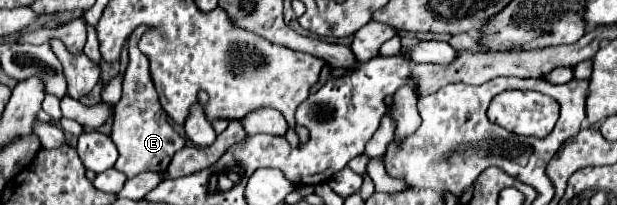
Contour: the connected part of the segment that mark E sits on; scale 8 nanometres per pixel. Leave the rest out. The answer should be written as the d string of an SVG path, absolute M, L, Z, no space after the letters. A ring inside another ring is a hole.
M140 24L128 40L128 52L130 52L130 64L126 68L124 80L122 80L122 98L116 106L116 116L112 124L112 140L118 148L118 162L116 170L126 174L126 178L132 178L140 172L158 172L164 174L172 156L184 148L186 140L176 134L176 130L170 126L166 112L162 110L158 102L156 88L150 78L150 66L148 58L138 50L138 40L148 28Z

